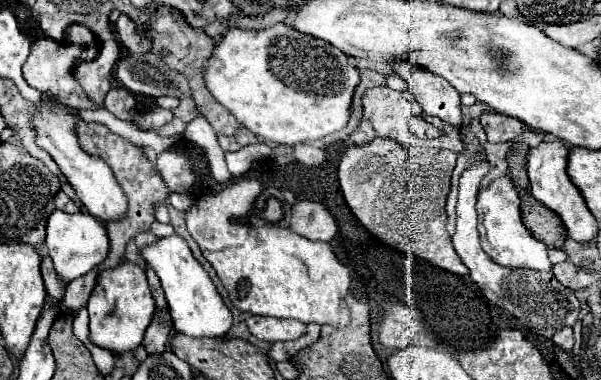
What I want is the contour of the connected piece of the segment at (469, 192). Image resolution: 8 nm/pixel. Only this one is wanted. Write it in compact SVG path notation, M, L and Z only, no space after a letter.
M483 154L475 156L475 164L471 164L467 170L463 170L459 180L459 202L457 202L457 224L455 234L451 236L453 246L463 260L463 264L469 268L471 280L481 288L483 296L515 316L523 326L531 328L535 334L551 338L557 330L565 326L573 326L579 316L579 300L575 294L565 288L551 272L537 272L537 270L525 270L525 268L507 268L497 262L493 262L479 244L479 232L477 232L477 212L475 202L479 194L481 178L489 172L489 162Z

